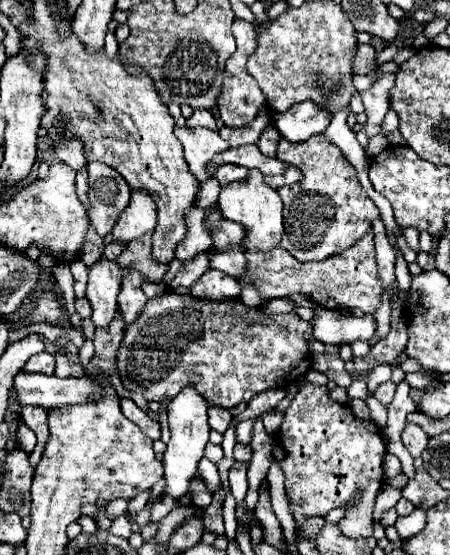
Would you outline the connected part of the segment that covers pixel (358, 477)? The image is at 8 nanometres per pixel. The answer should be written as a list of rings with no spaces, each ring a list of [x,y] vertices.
[[[305,384],[287,408],[275,440],[285,452],[279,466],[285,474],[285,492],[297,524],[313,516],[325,516],[333,508],[347,504],[361,488],[361,502],[339,522],[339,530],[347,538],[373,536],[373,506],[383,484],[383,456],[387,454],[387,446],[381,430],[371,420],[359,420],[349,412],[347,404],[331,400],[325,386]]]

